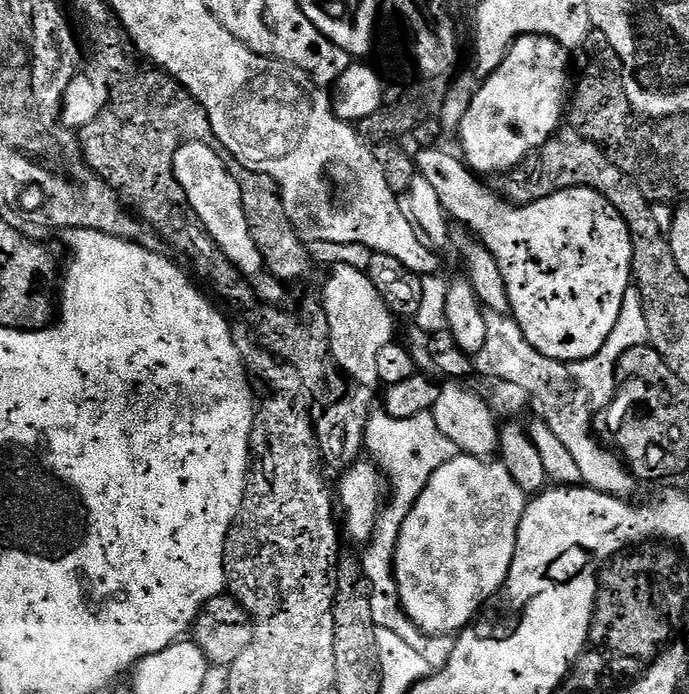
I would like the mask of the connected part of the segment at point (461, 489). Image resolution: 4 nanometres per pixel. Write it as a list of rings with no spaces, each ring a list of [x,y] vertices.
[[[457,454],[450,462],[446,462],[446,466],[438,466],[438,470],[434,470],[430,482],[426,482],[426,490],[422,490],[422,494],[418,498],[418,502],[414,502],[406,522],[402,522],[396,547],[396,581],[398,582],[400,605],[406,610],[408,617],[414,622],[414,626],[418,626],[428,636],[455,637],[475,621],[485,605],[499,593],[506,582],[516,549],[518,526],[522,522],[525,507],[526,493],[522,490],[522,486],[518,486],[518,482],[514,482],[514,478],[510,478],[510,470],[495,459]]]

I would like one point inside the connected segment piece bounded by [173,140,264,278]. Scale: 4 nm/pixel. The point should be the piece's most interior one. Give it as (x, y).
(215, 196)

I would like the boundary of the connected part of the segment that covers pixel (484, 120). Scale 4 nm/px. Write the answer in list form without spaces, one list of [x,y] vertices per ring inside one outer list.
[[[518,36],[511,44],[508,45],[508,52],[504,56],[504,61],[498,66],[498,70],[494,70],[483,81],[484,85],[477,87],[472,94],[472,101],[470,106],[466,110],[466,114],[462,118],[460,127],[458,129],[458,135],[460,135],[460,148],[462,153],[462,159],[473,172],[477,174],[485,174],[484,172],[504,172],[503,174],[511,173],[513,168],[517,168],[518,165],[527,158],[529,152],[535,152],[537,148],[540,148],[544,143],[556,135],[558,129],[561,127],[562,121],[566,116],[566,100],[564,104],[564,87],[568,84],[568,56],[569,53],[566,49],[560,45],[557,40],[552,40],[548,36]]]

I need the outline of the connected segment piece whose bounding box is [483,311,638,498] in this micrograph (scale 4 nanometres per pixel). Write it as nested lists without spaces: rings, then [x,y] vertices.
[[[485,311],[484,317],[486,318],[486,346],[483,355],[488,356],[488,364],[492,367],[491,371],[503,380],[518,382],[518,386],[522,386],[522,390],[526,390],[535,403],[536,400],[540,403],[540,408],[544,411],[543,423],[548,425],[549,430],[554,434],[554,438],[558,438],[558,442],[562,442],[562,446],[566,446],[566,450],[570,450],[574,462],[578,462],[578,470],[582,470],[582,481],[587,487],[611,496],[631,497],[631,492],[638,487],[638,481],[628,471],[623,459],[611,447],[608,447],[609,449],[603,448],[592,437],[592,416],[588,413],[587,406],[582,401],[576,400],[578,388],[570,379],[569,369],[561,361],[551,360],[542,354],[538,354],[538,350],[534,350],[534,346],[530,346],[530,342],[526,342],[518,322],[513,320],[511,315]]]

